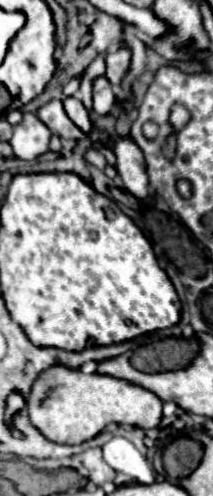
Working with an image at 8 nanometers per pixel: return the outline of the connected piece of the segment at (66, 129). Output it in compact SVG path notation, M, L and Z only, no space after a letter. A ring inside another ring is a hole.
M50 101L46 103L44 107L38 109L38 117L40 121L52 131L52 133L58 133L62 139L86 139L86 133L76 127L70 117L66 115L64 107L62 107L62 101Z

